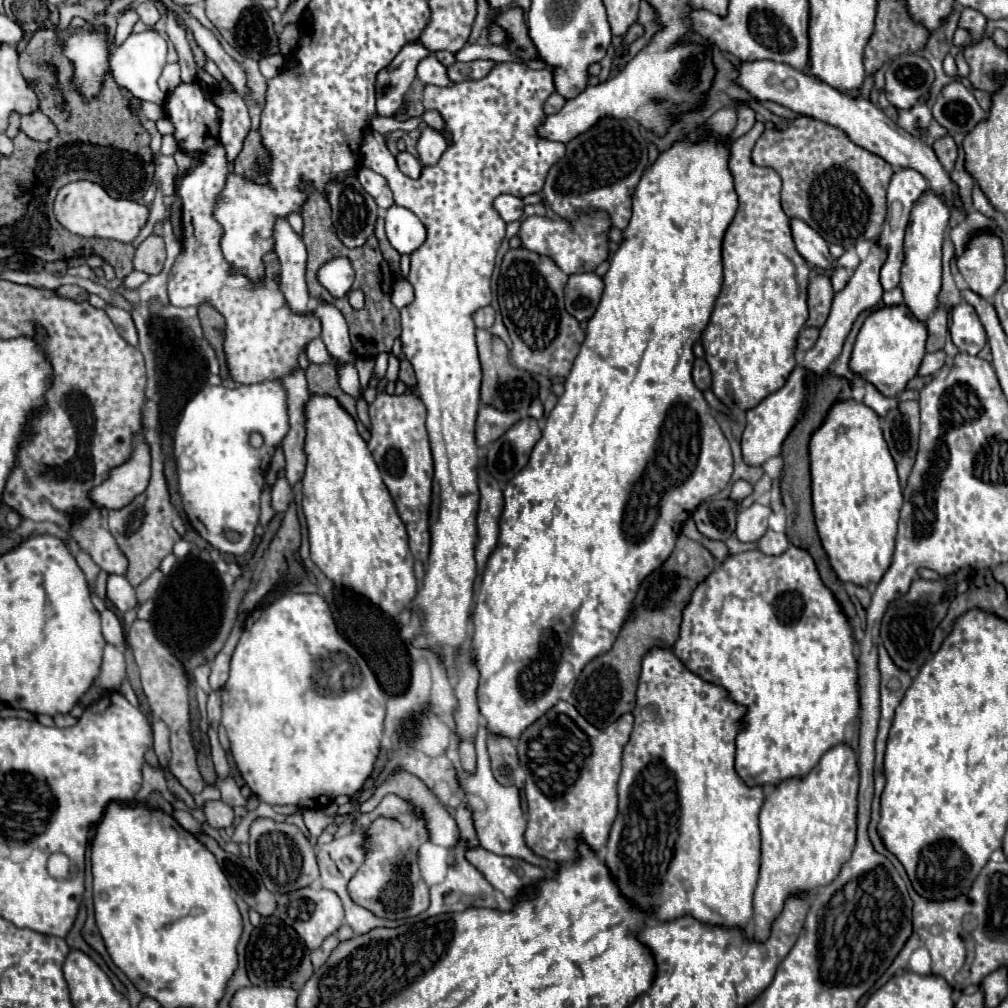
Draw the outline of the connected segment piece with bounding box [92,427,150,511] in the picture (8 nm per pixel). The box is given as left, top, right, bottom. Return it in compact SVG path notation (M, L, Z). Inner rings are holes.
M146 429L134 433L132 453L124 465L118 465L108 473L108 479L96 489L92 489L92 501L100 505L100 509L116 511L124 509L132 497L144 493L150 481L150 449L146 443Z

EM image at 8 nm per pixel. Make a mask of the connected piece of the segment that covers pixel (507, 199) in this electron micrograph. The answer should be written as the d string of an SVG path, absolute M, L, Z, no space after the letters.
M498 195L494 199L494 209L506 223L510 223L510 221L518 221L522 217L524 203L520 197L514 197L514 195Z

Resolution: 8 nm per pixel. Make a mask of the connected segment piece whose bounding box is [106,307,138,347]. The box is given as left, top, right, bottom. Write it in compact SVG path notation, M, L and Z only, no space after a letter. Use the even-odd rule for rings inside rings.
M114 307L106 309L106 313L108 313L108 317L112 319L116 331L118 331L132 347L138 347L138 331L136 331L136 325L134 325L134 321L132 321L132 315L130 315L128 311L124 311L124 309L114 309Z

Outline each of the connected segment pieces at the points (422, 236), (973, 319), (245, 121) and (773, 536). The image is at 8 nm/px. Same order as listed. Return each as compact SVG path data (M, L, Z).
M392 205L386 215L386 237L398 253L414 253L426 241L426 229L406 207Z
M962 301L952 309L952 327L950 335L954 345L968 355L978 355L980 349L986 345L984 327L974 311L972 305Z
M220 91L214 95L220 107L220 141L228 153L228 161L234 161L242 149L244 137L250 131L250 117L244 99L236 91Z
M768 529L764 533L764 537L758 541L758 549L766 555L780 555L784 553L788 547L788 537L784 533L776 533L772 529Z

